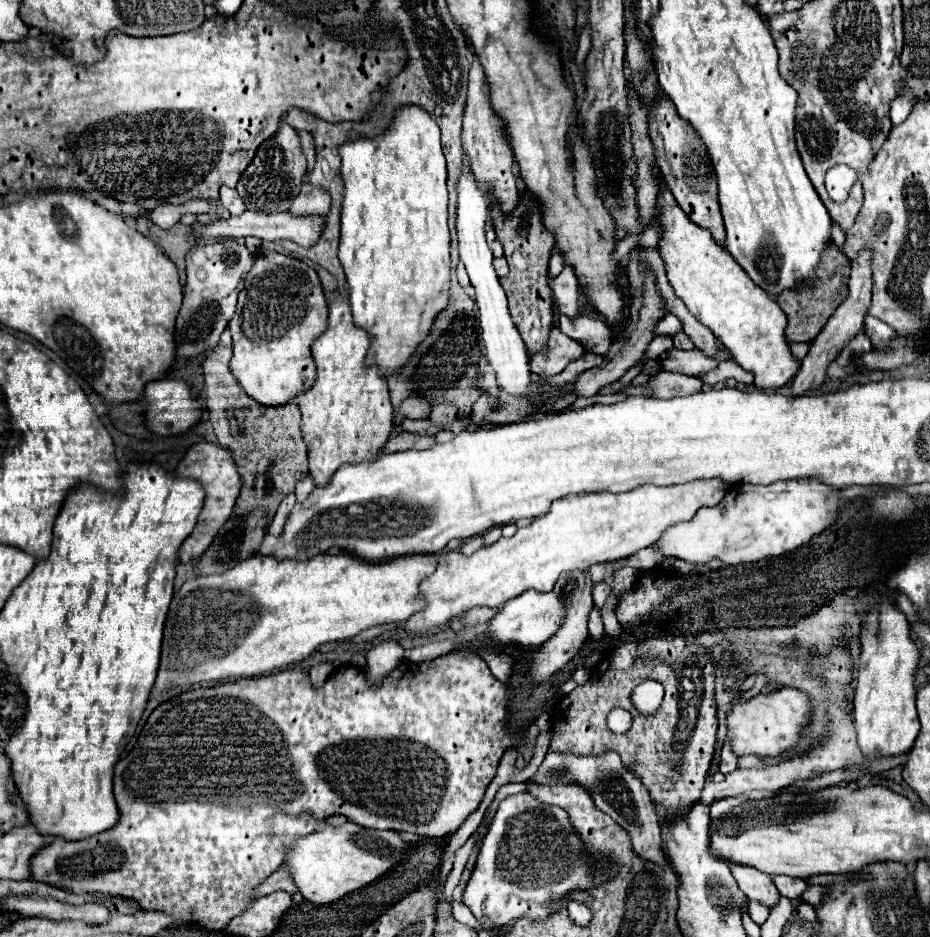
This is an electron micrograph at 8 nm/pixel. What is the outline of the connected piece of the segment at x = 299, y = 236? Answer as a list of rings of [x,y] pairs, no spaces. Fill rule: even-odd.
[[[244,212],[240,216],[230,216],[228,220],[216,220],[208,226],[200,226],[198,222],[194,224],[194,232],[196,236],[202,238],[220,238],[220,236],[230,236],[230,238],[246,238],[246,236],[258,236],[262,240],[268,242],[276,242],[282,238],[294,240],[300,246],[312,246],[316,242],[316,236],[320,236],[320,220],[324,220],[324,216],[306,216],[306,218],[298,218],[298,216],[288,216],[288,212],[282,214],[256,214],[256,212]]]

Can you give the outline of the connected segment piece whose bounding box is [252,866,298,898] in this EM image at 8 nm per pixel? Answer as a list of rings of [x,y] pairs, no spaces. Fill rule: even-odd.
[[[284,866],[278,868],[274,874],[270,874],[260,886],[256,886],[254,892],[252,892],[252,896],[258,898],[258,896],[264,896],[264,894],[272,894],[276,890],[284,890],[288,894],[298,892],[296,884],[292,884],[292,878],[288,876],[288,868],[284,868]]]

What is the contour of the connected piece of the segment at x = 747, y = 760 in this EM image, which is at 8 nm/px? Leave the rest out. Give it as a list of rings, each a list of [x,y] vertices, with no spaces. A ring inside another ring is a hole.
[[[742,756],[738,758],[738,768],[766,768],[768,764],[758,756]]]

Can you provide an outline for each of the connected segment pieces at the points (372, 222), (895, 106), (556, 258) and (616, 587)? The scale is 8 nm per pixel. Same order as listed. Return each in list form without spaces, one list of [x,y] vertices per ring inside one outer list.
[[[406,104],[394,112],[390,126],[378,136],[358,136],[354,140],[344,142],[338,146],[338,154],[342,158],[342,180],[344,180],[344,198],[342,198],[342,234],[340,234],[340,264],[346,272],[348,282],[348,300],[354,316],[356,326],[364,326],[364,330],[372,336],[372,348],[368,352],[368,364],[378,364],[382,376],[398,370],[406,364],[412,354],[412,348],[424,340],[428,334],[436,314],[448,304],[448,290],[450,290],[450,232],[448,232],[448,190],[446,190],[446,160],[440,146],[440,128],[436,120],[424,110],[414,104]]]
[[[894,98],[890,102],[889,117],[893,125],[901,124],[908,118],[912,110],[912,104],[908,104],[908,100],[900,100],[900,98]]]
[[[554,250],[552,258],[550,258],[550,276],[552,278],[558,276],[562,272],[562,268],[564,268],[564,254],[560,250]]]
[[[621,568],[614,574],[612,592],[614,592],[614,594],[620,594],[620,592],[624,592],[626,588],[630,588],[632,584],[634,584],[634,572],[628,570],[628,568]]]

